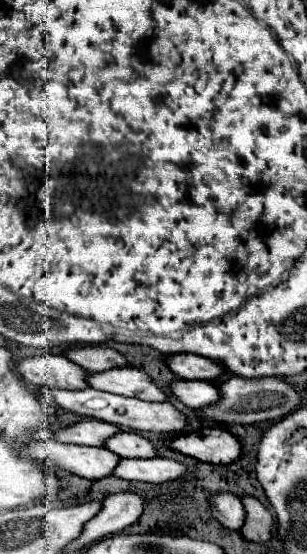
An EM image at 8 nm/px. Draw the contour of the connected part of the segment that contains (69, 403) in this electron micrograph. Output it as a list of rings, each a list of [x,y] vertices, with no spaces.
[[[43,389],[45,395],[49,395],[57,407],[71,411],[75,415],[83,415],[83,417],[93,417],[111,425],[119,425],[119,427],[129,427],[129,429],[137,429],[137,431],[153,431],[153,433],[177,433],[185,427],[187,419],[183,413],[179,413],[171,403],[163,401],[163,403],[147,403],[141,399],[131,399],[131,397],[121,397],[121,395],[113,395],[113,393],[105,393],[105,391],[97,391],[97,389],[77,389],[77,391],[65,391],[65,389]]]

